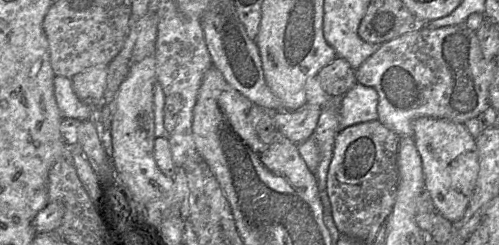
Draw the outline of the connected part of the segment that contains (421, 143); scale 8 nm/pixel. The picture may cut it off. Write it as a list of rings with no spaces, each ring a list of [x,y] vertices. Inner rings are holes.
[[[421,117],[413,122],[413,139],[422,160],[425,188],[435,208],[452,223],[466,211],[479,172],[475,138],[465,124],[447,119]]]

